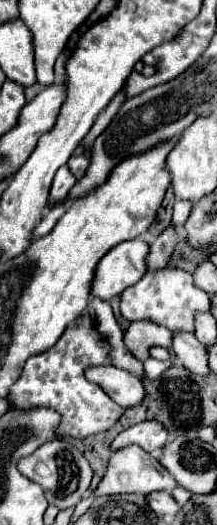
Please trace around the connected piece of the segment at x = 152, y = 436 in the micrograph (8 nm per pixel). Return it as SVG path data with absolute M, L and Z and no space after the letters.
M142 421L142 423L136 423L136 425L128 427L126 431L122 431L112 441L110 449L114 451L114 449L120 449L124 445L136 443L148 453L158 453L164 447L166 439L168 439L168 431L164 429L164 425L160 425L158 421Z

